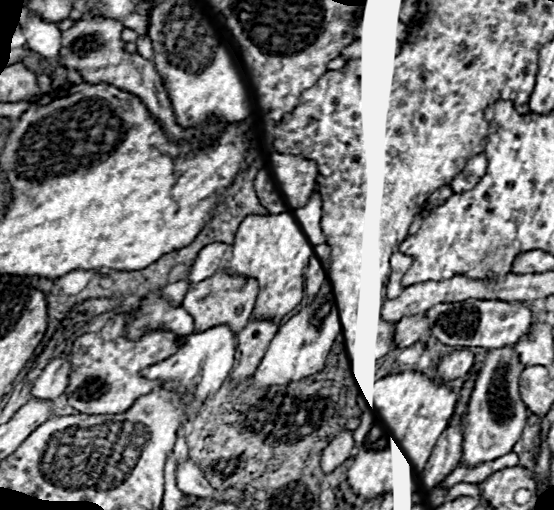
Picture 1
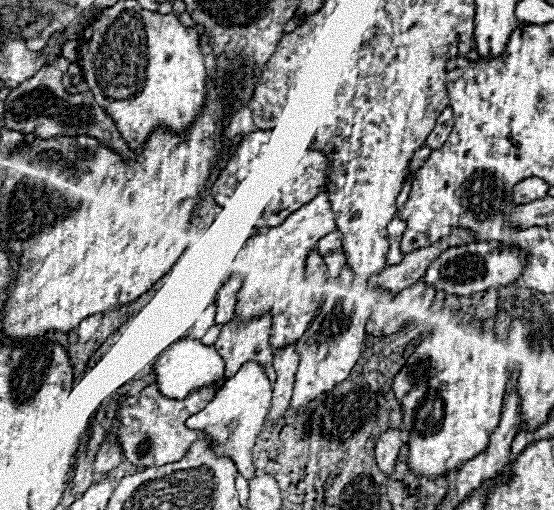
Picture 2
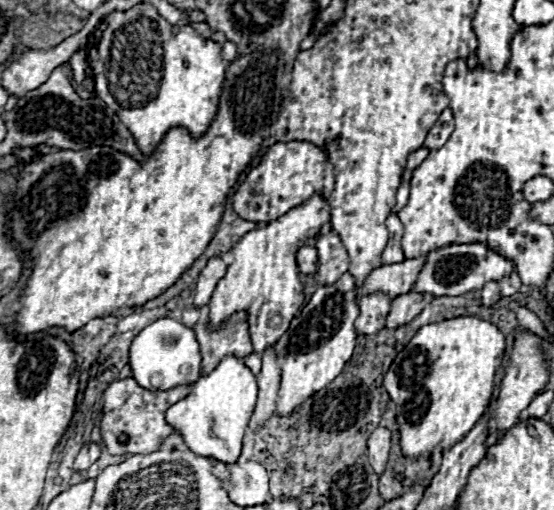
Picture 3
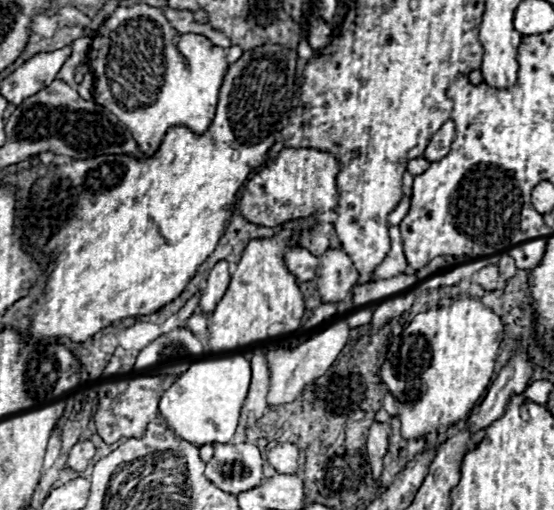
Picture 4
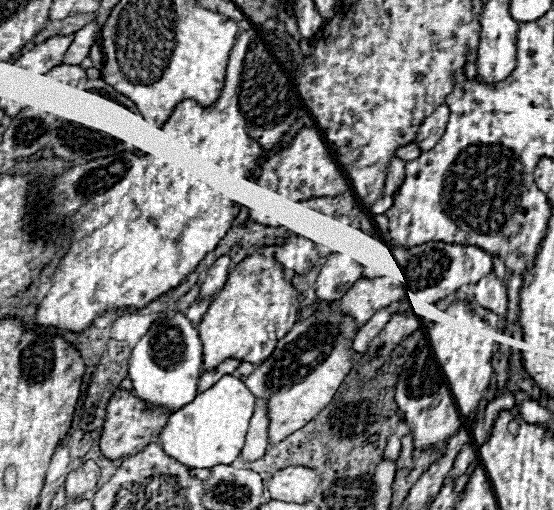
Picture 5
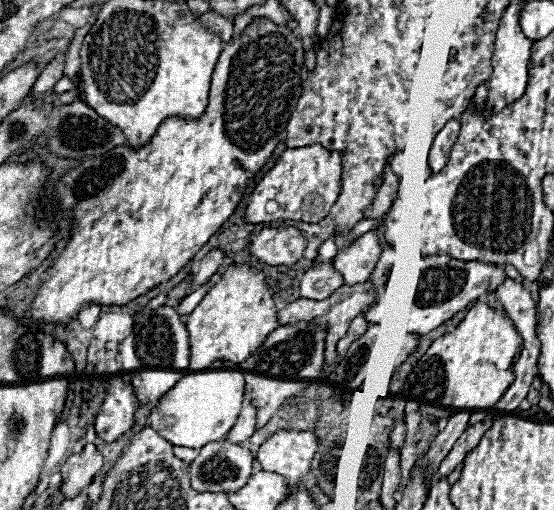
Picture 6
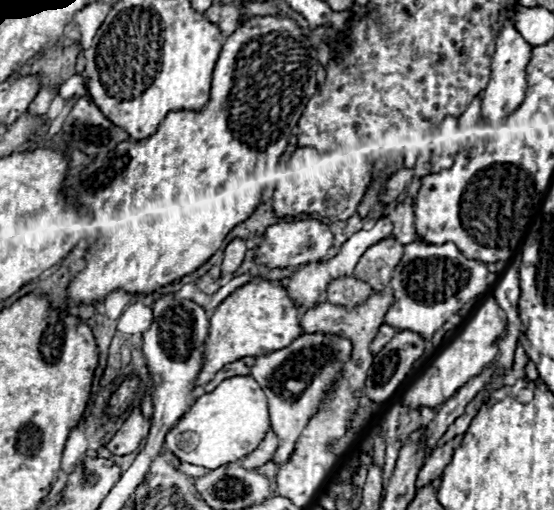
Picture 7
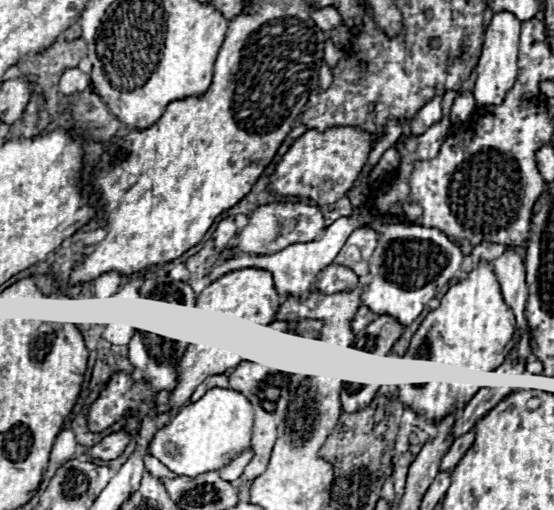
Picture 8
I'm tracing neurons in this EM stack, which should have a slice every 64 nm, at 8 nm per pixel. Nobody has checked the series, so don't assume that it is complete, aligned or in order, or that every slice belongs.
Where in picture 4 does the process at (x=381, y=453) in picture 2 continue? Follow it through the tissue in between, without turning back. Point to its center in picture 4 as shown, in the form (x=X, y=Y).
(x=377, y=448)

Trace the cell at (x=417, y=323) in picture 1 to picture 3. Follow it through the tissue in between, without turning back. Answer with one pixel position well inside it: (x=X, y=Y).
(x=406, y=308)

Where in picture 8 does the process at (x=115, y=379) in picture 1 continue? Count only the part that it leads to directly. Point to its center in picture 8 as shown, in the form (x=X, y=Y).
(x=116, y=444)

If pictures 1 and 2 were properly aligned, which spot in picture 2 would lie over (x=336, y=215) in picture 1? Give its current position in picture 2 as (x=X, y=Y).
(x=342, y=199)

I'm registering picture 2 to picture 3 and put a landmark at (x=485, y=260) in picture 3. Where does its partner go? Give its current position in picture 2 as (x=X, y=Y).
(x=485, y=261)

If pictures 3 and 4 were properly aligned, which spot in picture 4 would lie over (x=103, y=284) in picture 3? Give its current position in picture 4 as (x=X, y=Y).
(x=108, y=298)

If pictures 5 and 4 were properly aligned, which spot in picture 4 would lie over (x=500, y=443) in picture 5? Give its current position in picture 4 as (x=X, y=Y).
(x=510, y=419)

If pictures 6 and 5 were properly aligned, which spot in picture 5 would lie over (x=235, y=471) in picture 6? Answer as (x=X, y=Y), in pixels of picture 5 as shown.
(x=240, y=496)

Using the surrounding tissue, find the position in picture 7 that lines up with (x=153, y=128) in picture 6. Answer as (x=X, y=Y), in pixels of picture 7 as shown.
(x=156, y=126)

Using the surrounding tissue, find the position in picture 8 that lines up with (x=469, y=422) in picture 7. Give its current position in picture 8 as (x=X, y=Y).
(x=475, y=439)

